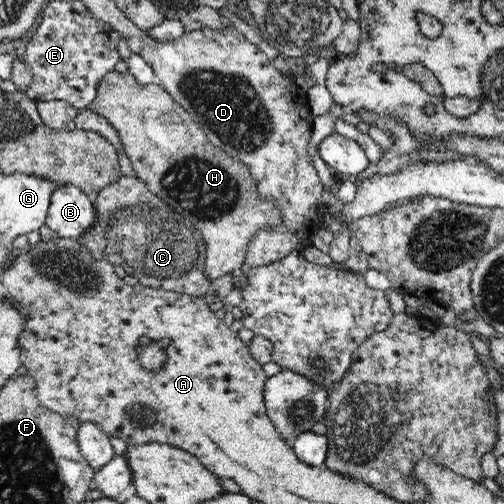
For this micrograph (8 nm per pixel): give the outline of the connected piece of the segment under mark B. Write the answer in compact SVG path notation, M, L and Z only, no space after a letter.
M58 185L52 190L46 226L65 239L82 236L95 222L95 209L90 196L78 186Z

